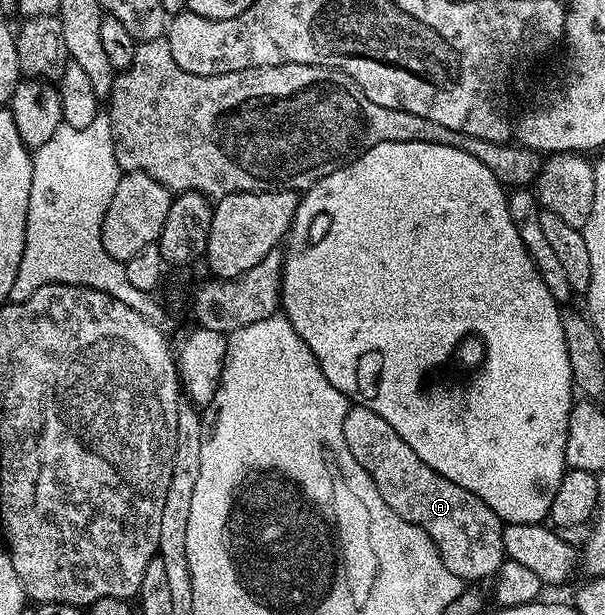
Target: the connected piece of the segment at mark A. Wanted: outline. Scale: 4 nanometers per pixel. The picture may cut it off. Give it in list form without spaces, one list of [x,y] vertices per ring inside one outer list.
[[[353,405],[349,408],[343,419],[343,439],[347,439],[347,447],[351,447],[351,455],[355,455],[363,471],[367,471],[375,487],[379,487],[383,503],[387,503],[387,507],[391,507],[395,515],[419,527],[432,539],[443,563],[447,563],[447,571],[451,571],[451,575],[460,577],[465,583],[481,583],[477,581],[483,580],[484,577],[492,578],[496,574],[497,568],[507,559],[503,547],[503,522],[495,515],[495,511],[491,511],[491,507],[487,507],[487,503],[483,503],[483,499],[427,467],[427,463],[423,463],[423,459],[419,459],[419,455],[415,455],[415,451],[411,451],[407,443],[403,443],[395,427],[391,427],[387,419],[379,419],[379,415],[375,415],[375,411],[367,407]]]

